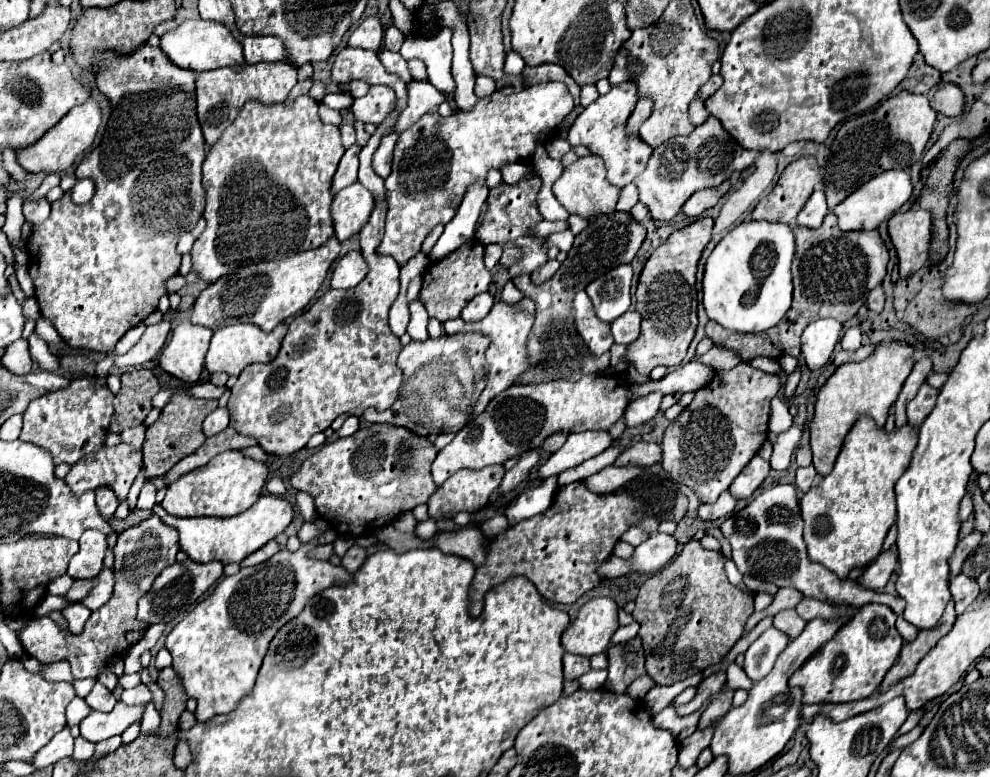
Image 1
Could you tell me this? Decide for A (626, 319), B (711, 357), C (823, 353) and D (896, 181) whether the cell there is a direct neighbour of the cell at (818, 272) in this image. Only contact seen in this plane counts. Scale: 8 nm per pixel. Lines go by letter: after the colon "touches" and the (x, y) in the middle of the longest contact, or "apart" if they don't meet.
A: apart
B: touches (730, 350)
C: touches (811, 322)
D: touches (849, 230)

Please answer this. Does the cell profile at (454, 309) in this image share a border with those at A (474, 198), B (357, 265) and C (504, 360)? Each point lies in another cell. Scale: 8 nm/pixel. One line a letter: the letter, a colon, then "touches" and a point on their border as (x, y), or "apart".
A: touches (452, 251)
B: apart
C: touches (451, 319)

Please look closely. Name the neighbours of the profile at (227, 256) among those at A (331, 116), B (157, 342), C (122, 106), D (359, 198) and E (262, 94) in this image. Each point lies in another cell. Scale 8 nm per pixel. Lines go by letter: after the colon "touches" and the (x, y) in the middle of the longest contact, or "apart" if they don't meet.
A: touches (324, 121)
B: apart
C: touches (203, 184)
D: touches (331, 214)
E: touches (239, 113)

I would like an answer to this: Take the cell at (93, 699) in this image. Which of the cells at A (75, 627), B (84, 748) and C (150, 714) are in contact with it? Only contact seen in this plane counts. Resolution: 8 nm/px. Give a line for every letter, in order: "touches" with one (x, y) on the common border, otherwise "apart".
A: apart
B: apart
C: apart

